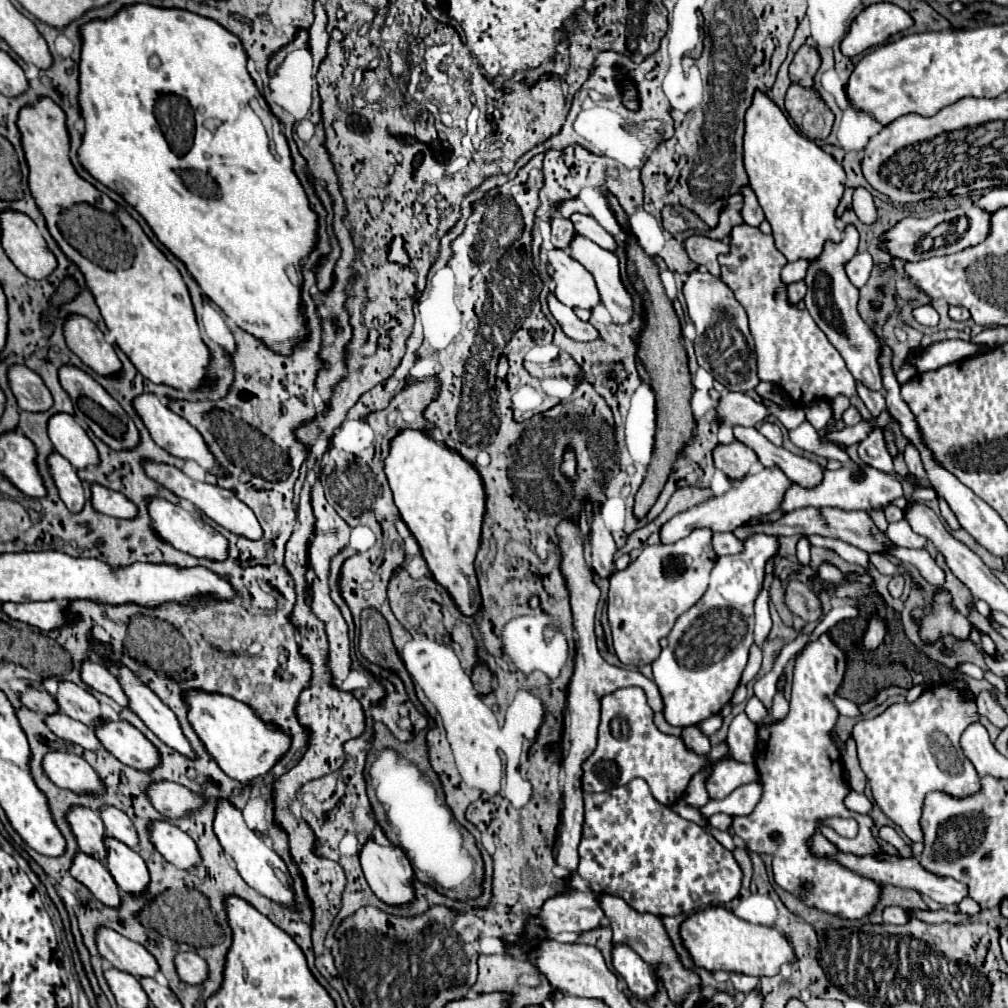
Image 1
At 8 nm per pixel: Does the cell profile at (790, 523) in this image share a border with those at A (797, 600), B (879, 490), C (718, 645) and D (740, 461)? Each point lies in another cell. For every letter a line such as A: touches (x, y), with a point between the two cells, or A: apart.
A: apart
B: touches (827, 506)
C: touches (767, 532)
D: apart

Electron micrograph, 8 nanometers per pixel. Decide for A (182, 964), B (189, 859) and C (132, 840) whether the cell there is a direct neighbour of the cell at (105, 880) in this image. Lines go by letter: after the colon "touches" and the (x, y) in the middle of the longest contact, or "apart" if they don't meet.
A: apart
B: apart
C: apart

